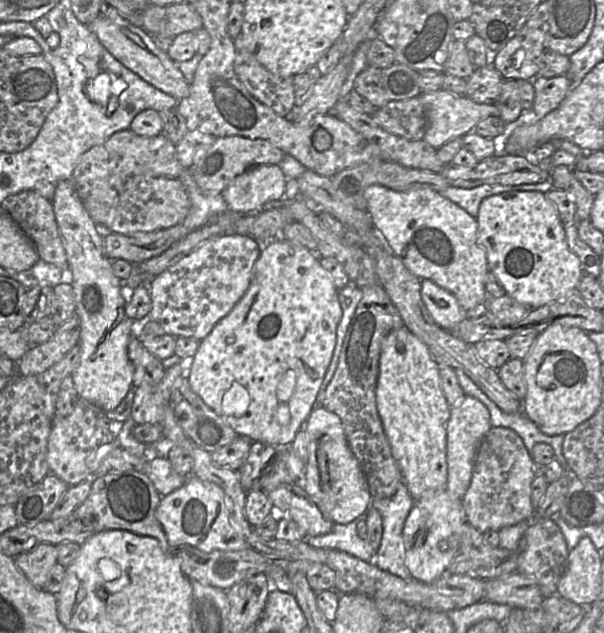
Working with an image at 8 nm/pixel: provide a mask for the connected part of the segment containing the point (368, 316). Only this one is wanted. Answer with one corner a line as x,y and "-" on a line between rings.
381,284
360,288
363,296
346,332
338,367
325,393
323,407
341,419
373,500
392,497
403,482
377,409
376,387
382,342
390,332
403,327
404,321

